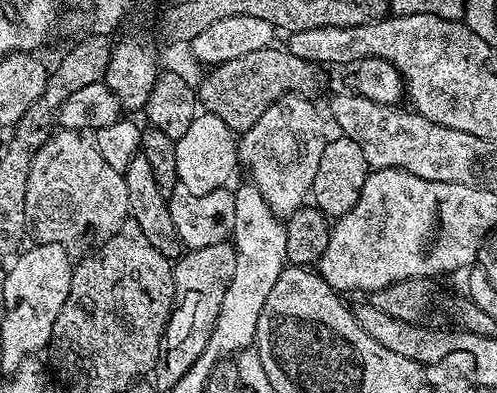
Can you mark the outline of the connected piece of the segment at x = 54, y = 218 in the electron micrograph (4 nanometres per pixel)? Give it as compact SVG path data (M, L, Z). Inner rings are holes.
M55 130L44 141L44 145L40 145L28 169L28 183L24 189L24 213L29 234L35 235L33 238L37 242L55 243L71 253L89 252L99 241L115 235L123 223L127 222L130 202L125 174L112 169L112 165L104 161L100 149L96 149L93 134L85 131Z

